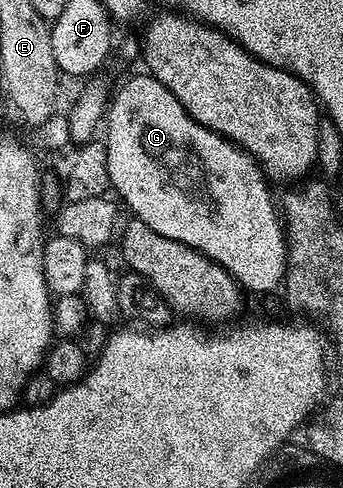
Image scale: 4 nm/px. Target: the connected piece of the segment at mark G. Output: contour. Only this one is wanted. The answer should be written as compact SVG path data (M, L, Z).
M149 75L128 78L119 87L118 94L109 98L105 127L110 184L113 192L122 196L121 204L126 204L137 220L148 223L148 227L159 235L200 251L224 267L245 290L270 293L277 285L279 288L283 284L286 276L286 231L283 222L274 221L273 211L266 209L267 182L261 168L246 150L230 143L220 143L217 133L191 119L176 95Z

